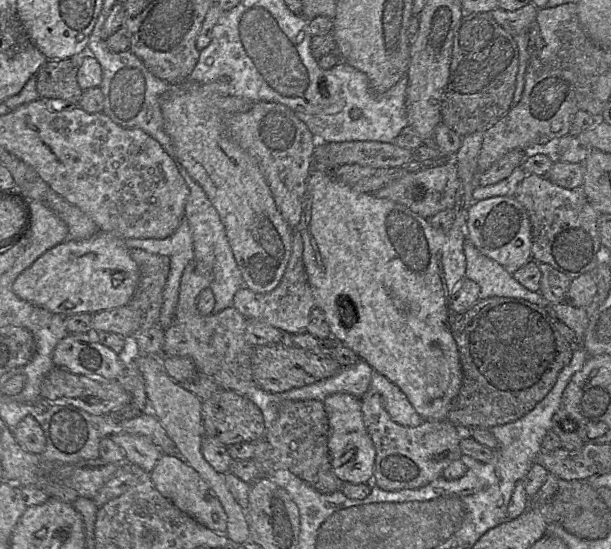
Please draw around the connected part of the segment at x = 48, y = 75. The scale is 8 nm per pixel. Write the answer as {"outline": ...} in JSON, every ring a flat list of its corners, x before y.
{"outline":[[78,58,48,60,35,75,39,98,79,106,84,92,77,82,79,68]]}

